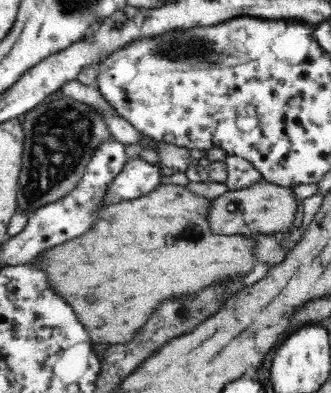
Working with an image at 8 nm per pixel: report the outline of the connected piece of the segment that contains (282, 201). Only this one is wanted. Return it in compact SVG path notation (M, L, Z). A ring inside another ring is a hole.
M259 178L247 187L237 191L227 190L210 200L207 222L209 231L215 235L243 235L254 233L275 233L293 227L295 215L295 194L289 187L275 185Z

